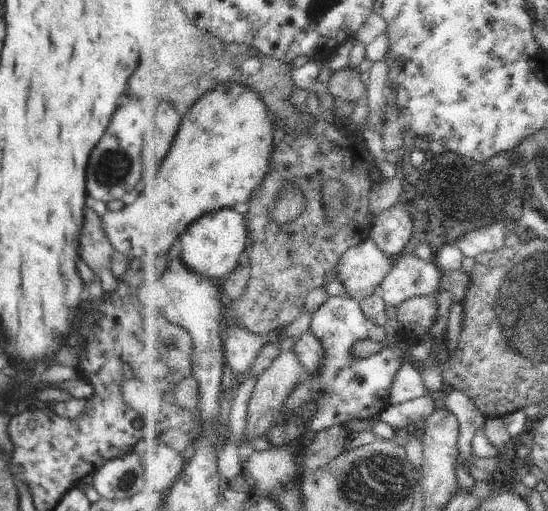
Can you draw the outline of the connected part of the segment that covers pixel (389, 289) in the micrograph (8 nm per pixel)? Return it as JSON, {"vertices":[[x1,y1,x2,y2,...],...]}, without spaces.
{"vertices":[[414,253,404,254,380,290,388,305,400,308,415,296,437,296,443,273,444,271,436,266,434,259,422,260]]}

